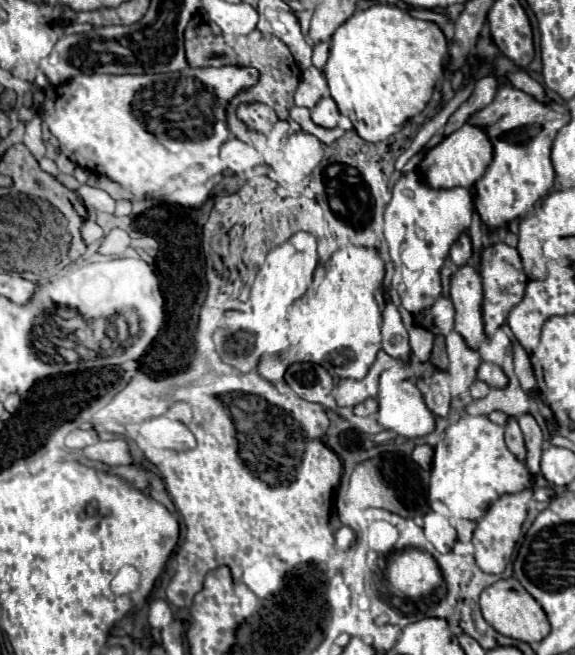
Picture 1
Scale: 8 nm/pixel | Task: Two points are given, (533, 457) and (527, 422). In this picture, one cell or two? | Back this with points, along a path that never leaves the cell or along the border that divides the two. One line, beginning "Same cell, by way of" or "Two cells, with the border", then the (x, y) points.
Same cell, by way of (535, 443)

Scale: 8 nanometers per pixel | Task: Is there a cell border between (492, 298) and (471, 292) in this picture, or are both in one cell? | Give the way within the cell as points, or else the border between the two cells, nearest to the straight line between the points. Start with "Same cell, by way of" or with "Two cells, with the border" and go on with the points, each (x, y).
Two cells, with the border (478, 269), (479, 274), (482, 278), (483, 287), (483, 328), (484, 335), (488, 339)

